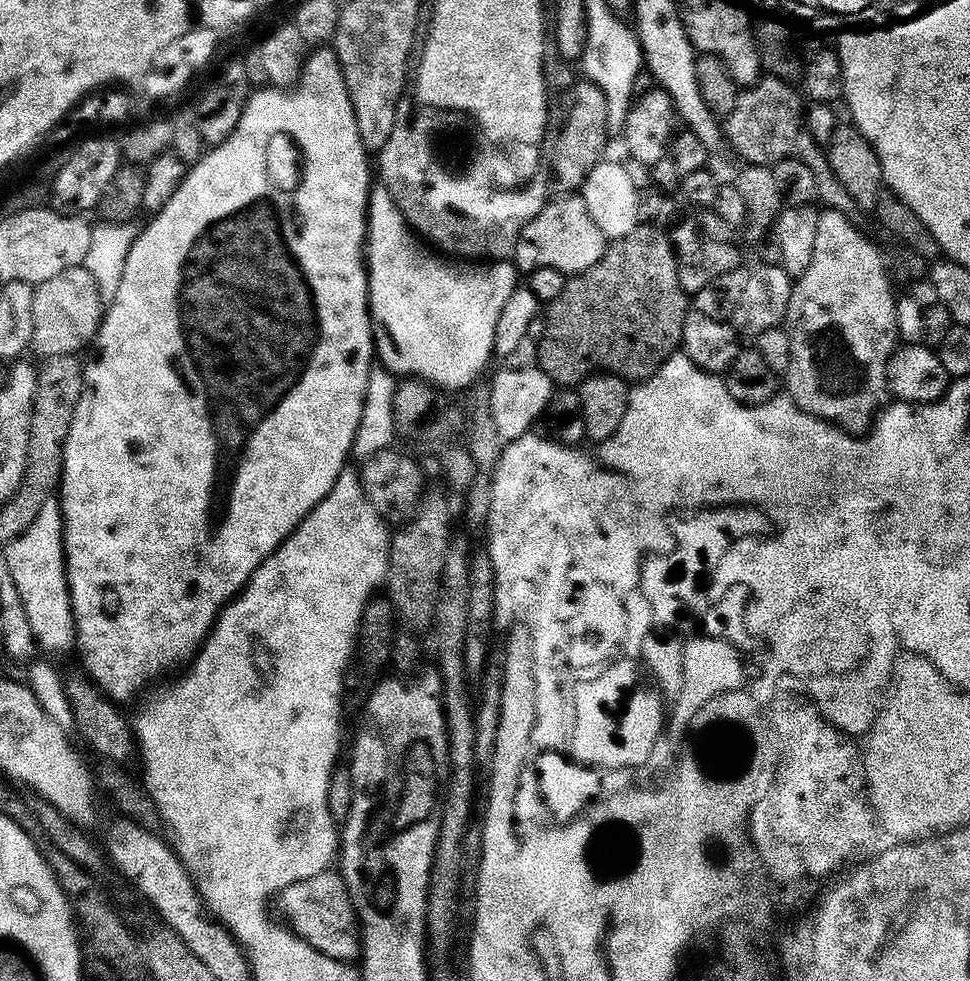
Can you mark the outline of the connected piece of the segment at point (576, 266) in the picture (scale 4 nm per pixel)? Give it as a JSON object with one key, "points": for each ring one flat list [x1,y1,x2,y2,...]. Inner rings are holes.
{"points":[[568,194,556,199,545,204,538,218,522,230,514,253,514,263,521,273,531,274,539,268,549,268,571,278,590,270,608,250,609,241,595,225,594,218,590,218,583,195]]}

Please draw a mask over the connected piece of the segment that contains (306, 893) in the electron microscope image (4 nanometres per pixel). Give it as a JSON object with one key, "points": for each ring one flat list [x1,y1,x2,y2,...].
{"points":[[329,870,290,886,280,893,279,903,285,918,288,919,287,927,314,950,343,964,352,964,361,959,362,941,356,911,348,888,344,885,343,875,339,871]]}

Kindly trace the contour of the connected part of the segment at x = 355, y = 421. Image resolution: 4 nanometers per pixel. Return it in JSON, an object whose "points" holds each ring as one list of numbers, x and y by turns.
{"points":[[324,46,324,47,321,47,321,48,320,48,320,49,319,49,319,50,316,50,316,51,313,51,313,52,312,52,312,53,311,53,311,55,309,55,309,56,308,56,308,57,307,57,307,64,305,64,305,66,304,66,304,72,303,72,303,73,302,73,302,74,301,74,301,76,300,76,300,81,299,81,299,83,298,83,298,84,296,84,296,86,295,86,295,87,293,87,293,88,289,88,289,89,287,89,287,90,281,90,281,89,279,89,279,88,276,88,276,87,273,87,273,86,267,86,267,87,261,87,261,88,260,88,260,89,259,89,259,90,256,90,256,91,253,91,253,92,252,92,252,93,251,93,251,96,250,96,250,97,249,97,249,99,248,99,248,100,247,100,247,101,246,101,246,103,245,103,245,104,244,104,244,113,243,113,243,114,242,114,242,118,241,118,241,119,240,119,240,125,239,125,239,126,238,126,238,130,237,130,237,131,236,131,236,133,235,133,235,134,234,134,234,135,232,135,232,137,230,137,230,138,229,138,229,139,228,139,228,140,227,140,227,142,225,142,225,143,224,143,224,144,222,144,222,145,219,145,219,146,216,146,216,147,213,147,213,148,212,148,212,149,211,149,211,151,209,151,209,152,208,152,208,153,207,153,207,155,205,155,205,156,204,156,204,158,203,158,203,159,202,159,202,160,201,160,201,161,200,161,200,163,199,163,199,165,198,165,198,170,196,170,196,171,200,171,200,172,196,172,196,173,194,173,194,174,193,174,193,176,192,176,192,173,191,173,191,176,190,176,190,178,188,178,188,179,185,179,185,182,184,182,184,187,182,187,182,188,180,188,180,189,179,189,179,190,178,190,178,194,174,194,174,198,170,198,170,202,169,202,169,203,168,203,168,204,167,204,167,206,166,206,166,207,165,207,165,208,164,208,164,209,162,209,162,210,161,210,161,211,160,211,160,212,157,212,157,213,155,213,155,216,154,216,154,219,153,219,153,220,156,220,156,221,154,221,154,222,153,222,153,224,152,224,152,225,150,225,150,226,149,226,149,228,148,228,148,229,147,229,147,228,146,228,146,227,145,227,145,228,144,228,144,229,143,229,143,231,141,231,141,233,140,233,140,236,139,236,139,237,138,237,138,239,136,239,136,241,135,241,135,242,134,242,134,246,133,246,133,247,132,247,132,249,131,249,131,250,130,250,130,258,126,258,126,270,125,270,125,271,124,271,124,272,122,272,122,273,119,273,119,276,118,276,118,280,120,280,120,285,118,285,118,286,117,286,117,288,116,288,116,297,114,297,114,298,113,298,113,300,112,300,112,306,111,306,111,302,110,302,110,305,109,305,109,306,108,306,108,307,107,307,107,310,106,310,106,317,105,317,105,318,104,318,104,320,103,320,103,324,102,324,102,325,101,325,101,327,100,327,100,332,99,332,99,333,97,333,97,335,96,335,96,337,95,337,95,339,94,339,94,349,95,349,95,348,96,348,96,357,94,357,94,358,93,358,93,360,92,360,92,361,90,361,90,362,89,362,89,360,88,360,88,361,87,361,87,364,86,364,86,367,85,367,85,369,84,369,84,382,85,382,85,386,84,386,84,393,83,393,83,394,82,394,82,396,81,396,81,401,80,401,80,402,78,402,78,404,77,404,77,410,76,410,76,413,75,413,75,414,74,414,74,416,73,416,73,424,72,424,72,425,71,425,71,426,70,426,70,434,69,434,69,438,68,438,68,441,67,441,67,442,66,442,66,444,65,444,65,448,64,448,64,472,63,472,63,480,61,480,61,481,60,481,60,485,59,485,59,489,58,489,58,499,59,499,59,502,60,502,60,510,61,510,61,514,62,514,62,516,63,516,63,520,64,520,64,560,65,560,65,566,66,566,66,568,67,568,67,577,68,577,68,588,69,588,69,594,70,594,70,596,71,596,71,598,72,598,72,616,73,616,73,618,74,618,74,620,75,620,75,643,74,643,74,648,75,648,75,651,77,651,77,650,78,650,78,651,80,651,80,664,81,664,81,666,82,666,82,667,84,667,84,668,85,668,85,669,83,669,83,671,84,671,84,672,85,672,85,673,87,673,87,675,88,675,88,676,89,676,89,677,91,677,91,679,92,679,92,680,93,680,93,681,95,681,95,683,96,683,96,684,97,684,97,685,98,685,98,687,99,687,99,689,100,689,100,691,102,691,102,692,103,692,103,693,104,693,104,694,105,694,105,695,106,695,106,696,107,696,107,697,108,697,108,698,109,698,109,699,110,699,110,700,111,700,111,701,113,701,113,702,121,702,121,701,120,701,120,700,132,700,132,699,134,699,134,700,133,700,133,701,135,701,135,700,136,700,136,699,137,699,137,697,139,697,139,696,140,696,140,695,141,695,141,693,143,693,143,692,144,692,144,691,145,691,145,689,147,689,147,688,148,688,148,687,149,687,149,686,152,686,152,685,148,685,148,686,147,686,147,684,152,684,152,683,154,683,154,682,155,682,155,680,156,680,156,679,158,679,158,678,159,678,159,676,164,676,164,675,166,675,166,674,167,674,167,672,172,672,172,671,174,671,174,670,175,670,175,668,180,668,180,667,182,667,182,666,183,666,183,664,184,664,184,667,185,667,185,666,188,666,188,665,191,665,191,663,192,663,192,661,193,661,193,660,195,660,195,659,196,659,196,657,197,657,197,655,198,655,198,653,199,653,199,651,200,651,200,649,201,649,201,648,203,648,203,646,204,646,204,641,205,641,205,640,207,640,207,639,208,639,208,636,209,636,209,635,210,635,210,633,212,633,212,629,213,629,213,628,215,628,215,627,216,627,216,622,217,622,217,620,219,620,219,619,220,619,220,614,221,614,221,612,223,612,223,611,224,611,224,609,225,609,225,607,226,607,226,606,227,606,227,605,229,605,229,604,231,604,231,603,232,603,232,601,233,601,233,600,235,600,235,599,236,599,236,597,237,597,237,596,239,596,239,595,240,595,240,593,241,593,241,592,243,592,243,591,244,591,244,589,245,589,245,588,247,588,247,586,248,586,248,583,250,583,250,581,252,581,252,576,253,576,253,575,254,575,254,573,256,573,256,571,258,571,258,570,259,570,259,568,261,568,261,567,262,567,262,566,263,566,263,564,264,564,264,563,265,563,265,562,267,562,267,560,269,560,269,559,270,559,270,558,271,558,271,556,273,556,273,554,274,554,274,553,276,553,276,551,278,551,278,549,279,549,279,548,280,548,280,547,281,547,281,546,282,546,282,545,284,545,284,544,285,544,285,543,286,543,286,542,287,542,287,540,288,540,288,539,290,539,290,537,291,537,291,536,292,536,292,533,293,533,293,532,295,532,295,531,296,531,296,529,297,529,297,528,299,528,299,526,300,526,300,523,302,523,302,522,303,522,303,520,305,520,305,518,306,518,306,517,308,517,308,515,309,515,309,514,311,514,311,513,312,513,312,512,313,512,313,510,315,510,315,508,317,508,317,506,319,506,319,504,320,504,320,503,322,503,322,502,323,502,323,501,324,501,324,500,325,500,325,498,327,498,327,496,328,496,328,495,330,495,330,494,331,494,331,492,332,492,332,491,333,491,333,490,334,490,334,486,335,486,335,485,336,485,336,483,337,483,337,482,338,482,338,478,339,478,339,477,340,477,340,476,341,476,341,475,342,475,342,474,343,474,343,472,344,472,344,471,346,471,346,469,347,469,347,468,348,468,348,467,349,467,349,464,348,464,348,460,349,460,349,461,350,461,350,457,351,457,351,456,352,456,352,455,353,455,353,453,352,453,352,447,354,447,354,446,355,446,355,432,356,432,356,431,357,431,357,430,358,430,358,428,359,428,359,423,360,423,360,422,362,422,362,416,363,416,363,408,364,408,364,403,365,403,365,402,366,402,366,396,367,396,367,383,368,383,368,382,370,382,370,374,371,374,371,370,372,370,372,368,373,368,373,367,374,367,374,357,375,357,375,356,376,356,376,342,375,342,375,339,374,339,374,337,373,337,373,335,372,335,372,314,371,314,371,311,370,311,370,309,369,309,369,307,368,307,368,269,367,269,367,267,366,267,366,237,367,237,367,234,368,234,368,197,369,197,369,195,370,195,370,189,371,189,371,188,372,188,372,187,373,187,373,184,374,184,374,181,372,181,372,176,371,176,371,174,370,174,370,173,368,173,368,160,370,160,370,154,369,154,369,152,367,152,367,151,366,151,366,149,365,149,365,148,364,148,364,147,363,147,363,146,362,146,362,134,358,134,358,118,354,118,354,106,353,106,353,105,352,105,352,103,351,103,351,102,350,102,350,94,349,94,349,93,348,93,348,87,347,87,347,86,346,86,346,78,345,78,345,77,344,77,344,75,343,75,343,74,342,74,342,70,341,70,341,69,340,69,340,59,338,59,338,57,337,57,337,56,336,56,336,54,335,54,335,51,333,51,333,49,332,49,332,48,331,48,331,47,328,47,328,46]]}

